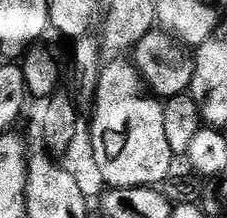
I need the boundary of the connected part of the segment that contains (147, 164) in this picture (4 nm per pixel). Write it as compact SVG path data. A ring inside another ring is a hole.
M112 60L99 71L98 81L94 86L94 103L96 111L90 114L92 126L92 138L94 146L94 160L98 162L99 171L105 178L109 187L121 190L122 188L134 188L135 186L159 187L160 182L168 178L172 170L174 155L170 152L170 143L166 140L166 127L162 116L164 107L161 99L153 96L146 89L139 70L131 61Z

